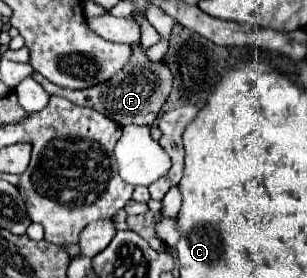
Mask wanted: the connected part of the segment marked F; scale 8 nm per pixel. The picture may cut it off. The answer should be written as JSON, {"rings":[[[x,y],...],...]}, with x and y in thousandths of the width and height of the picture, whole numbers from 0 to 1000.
{"rings":[[[453,158],[433,165],[433,201],[420,216],[420,230],[407,237],[407,252],[394,252],[381,273],[368,273],[368,288],[303,309],[303,317],[277,317],[277,324],[225,324],[225,317],[199,317],[166,302],[153,281],[140,281],[134,266],[107,259],[101,266],[114,295],[127,295],[166,345],[205,345],[218,360],[231,360],[251,381],[290,381],[329,410],[349,410],[355,424],[368,424],[381,446],[407,453],[407,446],[459,446],[459,453],[492,453],[537,367],[537,353],[557,331],[557,273],[550,273],[550,245],[537,245],[537,230],[498,230],[479,216],[472,180],[459,180]]]}

